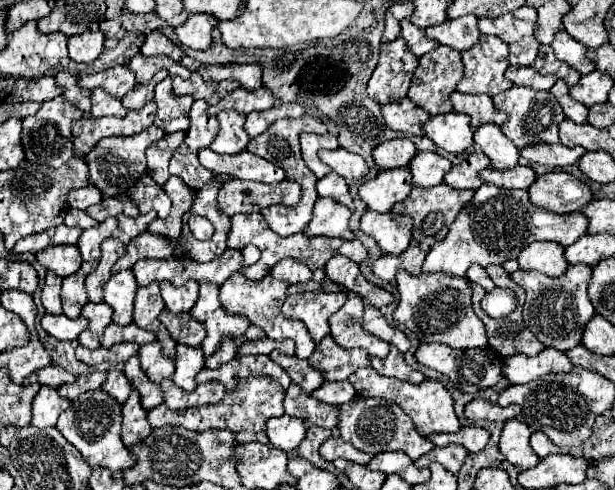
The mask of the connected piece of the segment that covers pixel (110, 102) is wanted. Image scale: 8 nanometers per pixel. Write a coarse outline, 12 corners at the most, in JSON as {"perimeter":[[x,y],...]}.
{"perimeter":[[101,88],[91,92],[93,118],[123,118],[127,108]]}

